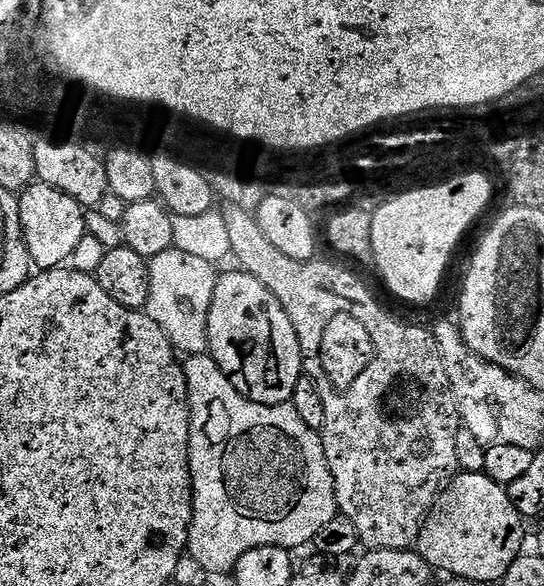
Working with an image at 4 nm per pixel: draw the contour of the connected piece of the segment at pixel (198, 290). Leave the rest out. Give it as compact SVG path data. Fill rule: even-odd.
M169 249L150 259L146 314L160 326L177 352L198 355L205 350L206 335L201 320L200 323L196 320L196 302L203 300L209 290L213 278L211 269L208 261L177 249Z

